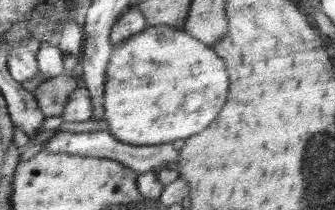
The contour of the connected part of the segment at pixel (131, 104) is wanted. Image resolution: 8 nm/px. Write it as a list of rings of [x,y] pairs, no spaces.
[[[167,24],[146,27],[141,33],[132,35],[131,39],[127,39],[127,41],[114,46],[111,52],[104,83],[104,120],[108,123],[107,130],[119,141],[128,144],[159,145],[161,143],[169,143],[169,141],[175,141],[175,139],[187,139],[187,137],[191,137],[191,135],[201,133],[201,131],[217,117],[219,109],[223,107],[223,103],[225,103],[225,99],[227,99],[227,91],[229,91],[229,75],[227,75],[227,69],[225,69],[223,59],[221,59],[213,49],[209,49],[205,43],[185,33],[184,29],[180,30]]]

